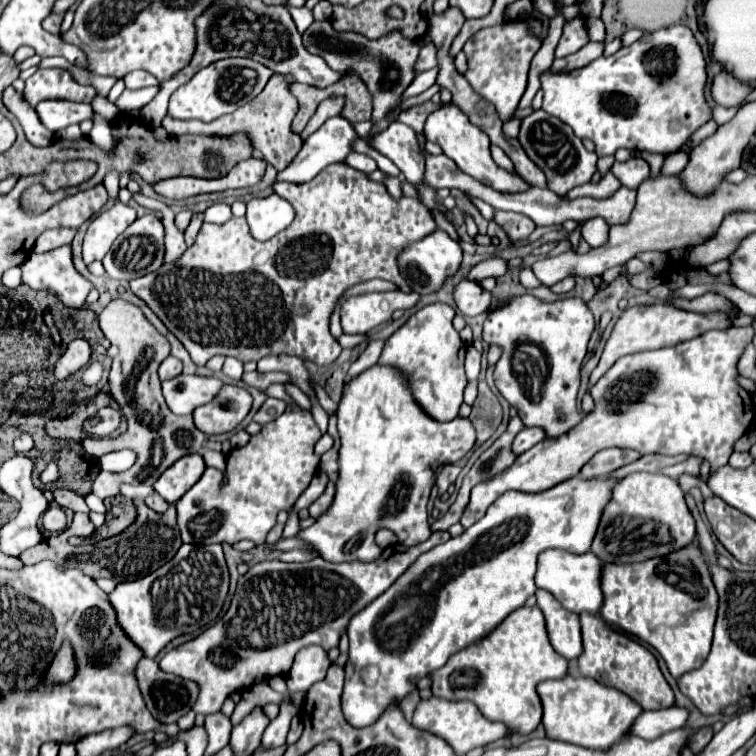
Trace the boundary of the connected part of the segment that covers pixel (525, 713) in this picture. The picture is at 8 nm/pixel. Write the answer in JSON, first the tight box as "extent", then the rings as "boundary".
{"extent":[432,606,568,736],"boundary":[[[522,606],[492,636],[472,644],[464,652],[456,652],[432,678],[432,692],[438,698],[470,700],[492,722],[502,722],[512,734],[528,736],[542,720],[542,702],[536,686],[542,680],[564,678],[568,674],[568,660],[556,654],[548,640],[546,622],[538,606]]]}

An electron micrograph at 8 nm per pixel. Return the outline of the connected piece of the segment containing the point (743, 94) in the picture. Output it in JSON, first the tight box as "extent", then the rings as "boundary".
{"extent":[712,72,752,108],"boundary":[[[720,72],[714,76],[712,82],[712,98],[724,106],[724,108],[738,108],[746,102],[746,98],[750,96],[752,86],[736,80],[732,74],[728,72]]]}

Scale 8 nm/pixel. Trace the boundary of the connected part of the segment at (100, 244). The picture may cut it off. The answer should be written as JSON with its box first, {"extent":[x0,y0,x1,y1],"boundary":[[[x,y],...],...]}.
{"extent":[82,202,136,264],"boundary":[[[116,202],[110,210],[102,212],[90,226],[84,236],[82,245],[82,257],[86,264],[92,264],[94,260],[102,260],[114,240],[136,220],[136,210]]]}

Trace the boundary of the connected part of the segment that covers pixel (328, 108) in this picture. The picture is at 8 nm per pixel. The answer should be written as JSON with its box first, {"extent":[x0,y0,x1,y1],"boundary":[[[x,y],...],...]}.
{"extent":[300,96,344,140],"boundary":[[[328,96],[316,110],[316,114],[310,118],[308,126],[300,132],[300,136],[306,140],[306,136],[310,136],[312,132],[316,132],[328,118],[334,118],[334,116],[340,116],[342,114],[342,108],[344,108],[344,96]]]}

